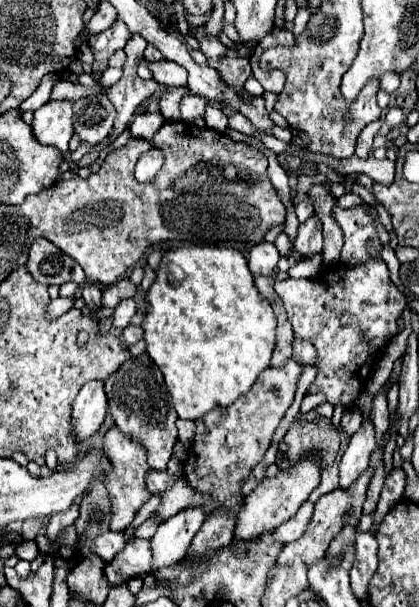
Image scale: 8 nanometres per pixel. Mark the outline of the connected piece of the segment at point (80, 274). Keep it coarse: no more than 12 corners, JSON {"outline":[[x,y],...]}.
{"outline":[[45,238],[29,248],[27,270],[51,286],[85,284],[77,260]]}

